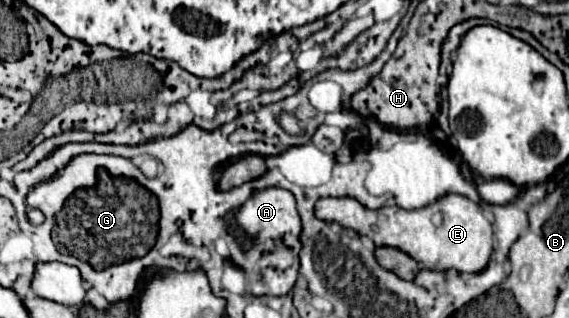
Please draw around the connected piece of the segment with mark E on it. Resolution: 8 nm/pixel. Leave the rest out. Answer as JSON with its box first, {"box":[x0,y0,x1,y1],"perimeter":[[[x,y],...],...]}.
{"box":[316,194,494,272],"perimeter":[[[446,194],[440,200],[416,210],[402,210],[398,206],[368,210],[354,198],[320,198],[316,202],[316,216],[320,220],[352,228],[354,232],[372,238],[376,246],[398,248],[428,270],[446,272],[456,268],[458,272],[482,272],[494,248],[490,220],[482,214],[478,204],[460,194]]]}

